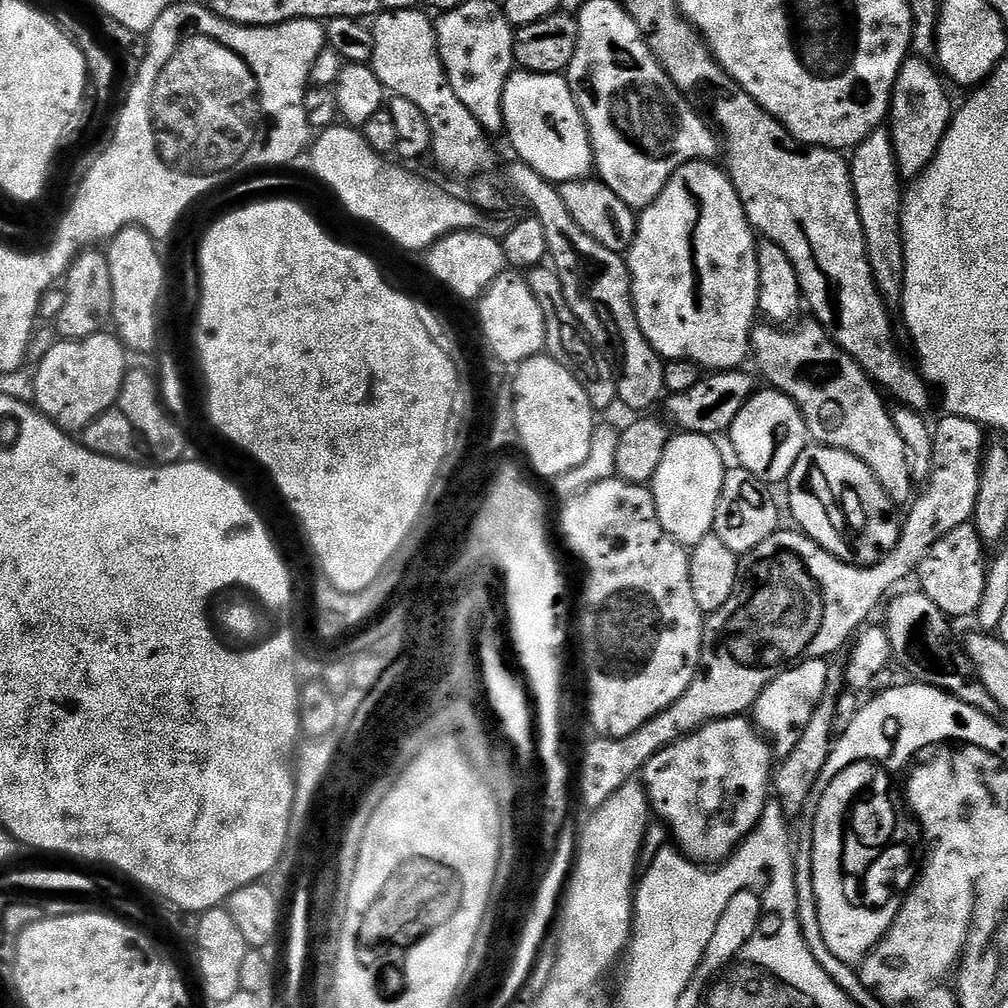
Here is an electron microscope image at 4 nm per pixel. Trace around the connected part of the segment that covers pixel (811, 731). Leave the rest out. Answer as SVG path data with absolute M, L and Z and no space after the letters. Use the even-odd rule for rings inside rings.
M836 658L828 666L826 690L822 694L822 702L818 702L809 725L802 732L802 738L798 738L798 746L794 746L794 750L790 750L790 754L779 761L774 772L774 796L780 805L780 811L784 813L785 817L793 818L792 816L798 815L807 806L808 799L810 799L810 804L818 785L821 783L820 775L826 766L826 758L830 758L830 754L834 751L832 727L834 726L836 703L845 691L846 664L843 659ZM812 791L814 791L813 796Z

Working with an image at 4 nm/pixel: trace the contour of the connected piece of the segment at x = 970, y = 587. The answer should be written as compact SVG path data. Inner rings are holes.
M969 522L950 530L950 534L934 542L926 558L922 558L918 569L919 591L923 592L926 598L930 598L934 605L949 618L975 617L988 578L988 564L986 559L984 560L984 552L986 552L986 545L980 541L975 524Z

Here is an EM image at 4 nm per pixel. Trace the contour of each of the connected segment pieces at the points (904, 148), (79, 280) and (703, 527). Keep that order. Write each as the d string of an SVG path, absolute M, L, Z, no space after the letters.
M909 58L898 70L898 78L892 91L890 109L890 135L892 153L896 156L896 168L905 181L911 182L922 175L938 154L938 146L952 123L954 104L948 101L945 81L927 59Z
M85 250L75 256L62 281L64 301L54 328L61 341L85 340L105 331L112 324L112 299L114 290L110 286L110 262L104 250Z
M680 432L673 435L662 454L662 462L658 462L658 470L652 475L650 481L650 491L654 498L658 523L662 526L662 530L666 530L666 534L670 534L670 538L674 538L685 546L702 542L702 538L706 538L713 531L716 523L718 498L722 494L726 471L724 456L716 443L713 437L693 432Z

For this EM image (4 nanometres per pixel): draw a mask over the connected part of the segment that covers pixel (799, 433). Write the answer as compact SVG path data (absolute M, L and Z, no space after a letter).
M768 386L753 392L750 402L742 406L738 418L734 418L730 429L732 448L736 451L739 467L754 474L757 480L765 485L783 485L788 479L790 470L794 470L794 462L798 462L798 454L809 447L808 427L798 410L798 406L786 394Z

